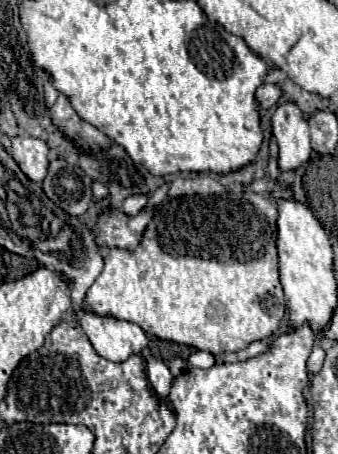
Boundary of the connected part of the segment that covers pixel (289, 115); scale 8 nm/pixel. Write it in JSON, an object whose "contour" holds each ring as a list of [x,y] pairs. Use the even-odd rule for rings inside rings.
{"contour":[[[294,103],[276,107],[272,117],[274,139],[278,143],[280,171],[294,171],[310,159],[310,127]]]}

